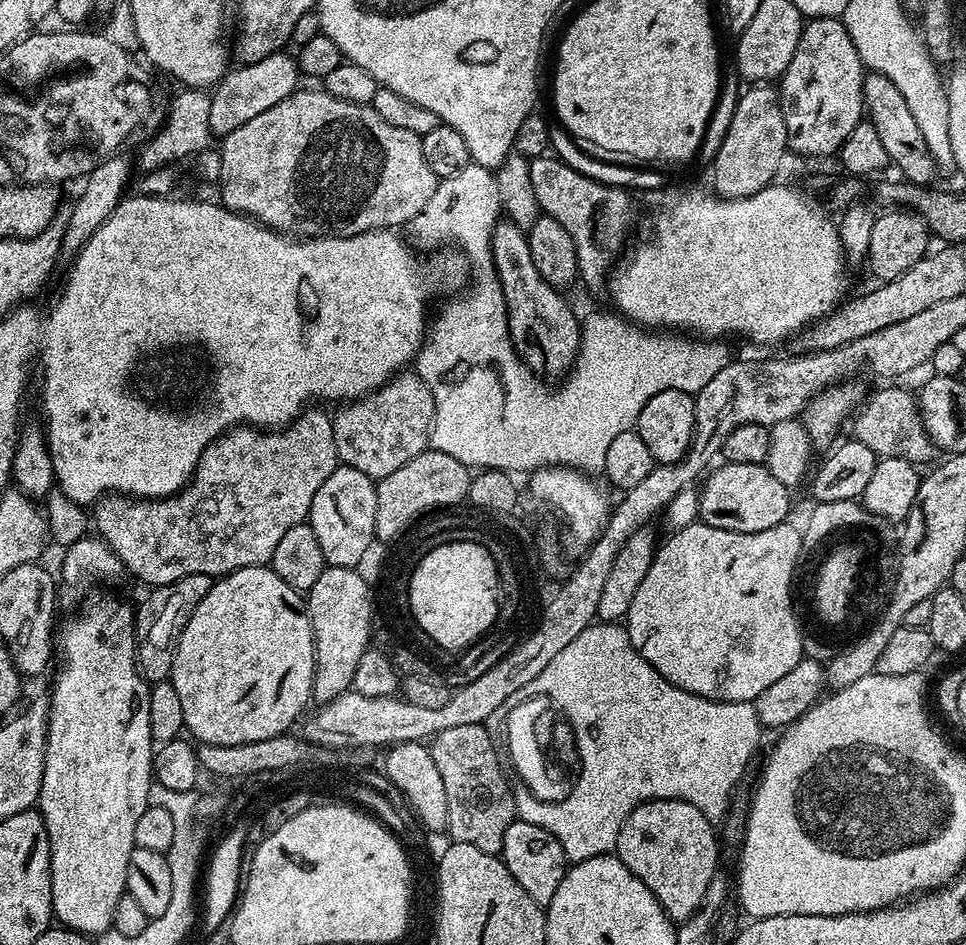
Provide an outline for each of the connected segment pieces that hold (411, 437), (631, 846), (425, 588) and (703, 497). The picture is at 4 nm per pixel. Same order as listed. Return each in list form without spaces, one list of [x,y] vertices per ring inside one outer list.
[[[401,370],[375,392],[361,396],[359,400],[345,403],[340,413],[332,416],[334,426],[334,446],[340,455],[340,464],[362,470],[371,480],[386,478],[386,474],[394,474],[394,470],[406,466],[410,458],[418,458],[429,447],[434,426],[434,394],[430,394],[430,386],[422,382],[422,378],[412,370]]]
[[[648,800],[632,811],[618,834],[615,855],[635,876],[646,882],[673,922],[695,916],[702,898],[706,898],[706,886],[710,886],[718,874],[718,832],[712,828],[715,828],[713,821],[708,820],[698,806],[690,806],[690,802]]]
[[[450,542],[442,545],[435,552],[430,553],[429,561],[422,562],[420,569],[414,572],[412,579],[412,604],[414,614],[420,616],[420,623],[428,627],[428,632],[436,635],[436,640],[450,642],[450,646],[457,653],[461,649],[468,650],[480,635],[487,633],[488,620],[492,620],[492,612],[496,610],[496,576],[492,576],[492,560],[474,547],[474,542]]]
[[[721,463],[721,468],[713,467],[707,473],[703,481],[704,488],[699,489],[700,514],[699,523],[718,526],[718,530],[734,530],[735,532],[757,532],[758,530],[770,530],[770,526],[778,526],[789,519],[788,511],[792,508],[790,489],[764,464],[729,464]]]

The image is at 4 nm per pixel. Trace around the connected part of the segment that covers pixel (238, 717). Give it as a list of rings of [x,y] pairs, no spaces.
[[[261,566],[243,568],[237,572],[231,572],[229,576],[219,577],[213,583],[210,594],[206,594],[206,598],[202,598],[202,602],[198,602],[198,610],[194,610],[194,614],[190,614],[190,622],[186,622],[180,640],[176,644],[170,683],[174,686],[174,690],[178,690],[178,699],[182,701],[182,718],[185,729],[189,733],[192,731],[200,744],[238,746],[246,742],[262,742],[266,738],[285,735],[291,729],[288,727],[296,719],[299,721],[305,715],[304,707],[312,700],[312,683],[315,673],[316,643],[312,633],[312,623],[308,617],[308,605],[305,597],[286,582],[282,582],[282,578],[278,578],[278,574],[271,566]]]

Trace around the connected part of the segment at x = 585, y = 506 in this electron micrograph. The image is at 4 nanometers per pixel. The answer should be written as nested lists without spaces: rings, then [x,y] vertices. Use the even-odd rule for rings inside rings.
[[[537,468],[529,480],[532,481],[526,484],[527,490],[546,500],[552,512],[564,513],[567,543],[579,550],[591,548],[610,515],[610,500],[608,504],[607,494],[592,481],[595,479],[579,468]]]

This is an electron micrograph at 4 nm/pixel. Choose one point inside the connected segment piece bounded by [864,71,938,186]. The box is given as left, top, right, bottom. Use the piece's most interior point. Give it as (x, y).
(898, 131)

